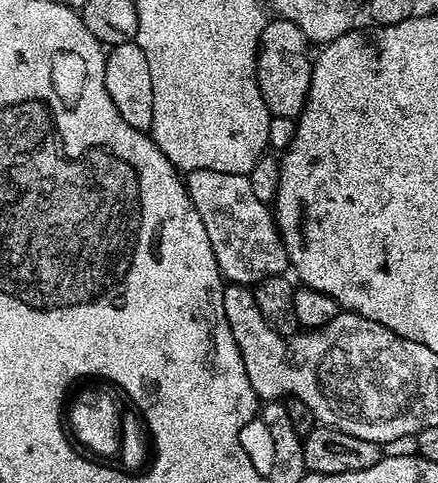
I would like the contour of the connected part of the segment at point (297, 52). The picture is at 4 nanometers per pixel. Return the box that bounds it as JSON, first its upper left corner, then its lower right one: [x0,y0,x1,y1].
[257,17,313,119]

